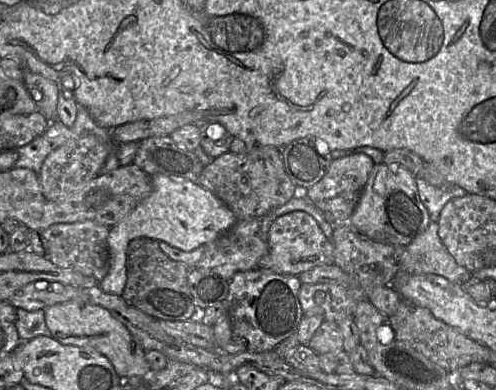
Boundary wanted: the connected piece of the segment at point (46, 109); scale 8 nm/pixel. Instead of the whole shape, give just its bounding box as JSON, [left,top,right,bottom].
[24,71,59,123]

